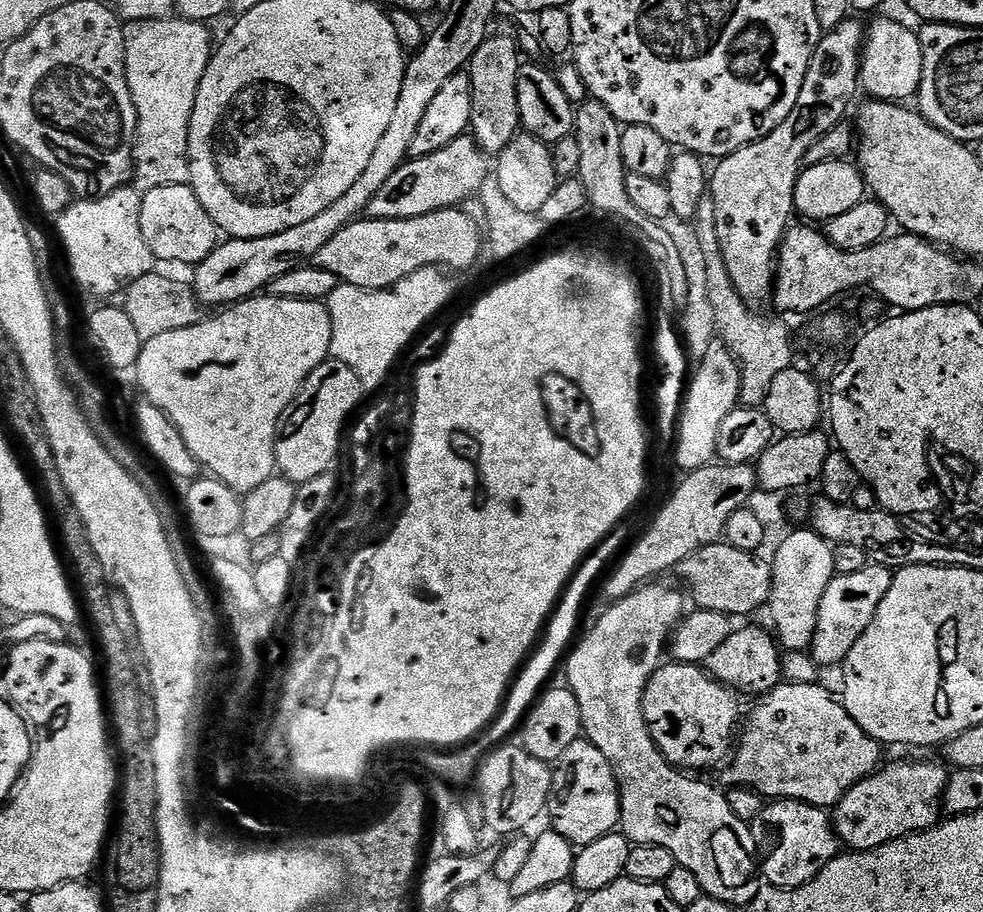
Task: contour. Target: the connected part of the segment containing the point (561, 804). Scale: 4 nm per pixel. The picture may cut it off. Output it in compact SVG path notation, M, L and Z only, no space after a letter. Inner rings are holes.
M587 738L566 746L566 754L555 761L552 793L548 796L546 816L552 819L551 831L562 834L577 849L592 842L592 836L602 838L620 828L620 787L606 754Z

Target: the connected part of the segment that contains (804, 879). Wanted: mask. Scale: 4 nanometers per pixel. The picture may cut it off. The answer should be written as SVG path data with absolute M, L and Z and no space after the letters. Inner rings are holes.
M798 800L765 803L751 829L758 838L763 879L774 888L787 890L808 884L831 860L836 859L842 848L831 815L825 809L801 804Z

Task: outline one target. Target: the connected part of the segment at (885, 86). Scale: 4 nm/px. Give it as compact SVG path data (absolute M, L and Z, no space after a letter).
M876 20L866 32L866 43L864 45L864 55L860 57L860 82L863 91L868 91L867 94L871 99L874 100L887 100L889 102L908 102L908 99L915 97L920 90L920 83L922 82L922 46L920 45L920 37L915 31L912 32L904 24L899 24L896 20Z

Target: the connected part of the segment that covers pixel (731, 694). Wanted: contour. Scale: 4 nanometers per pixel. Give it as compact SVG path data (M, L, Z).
M664 662L648 680L642 710L663 756L681 770L696 770L692 768L712 768L729 759L742 720L739 699L733 689L719 684L701 665Z

